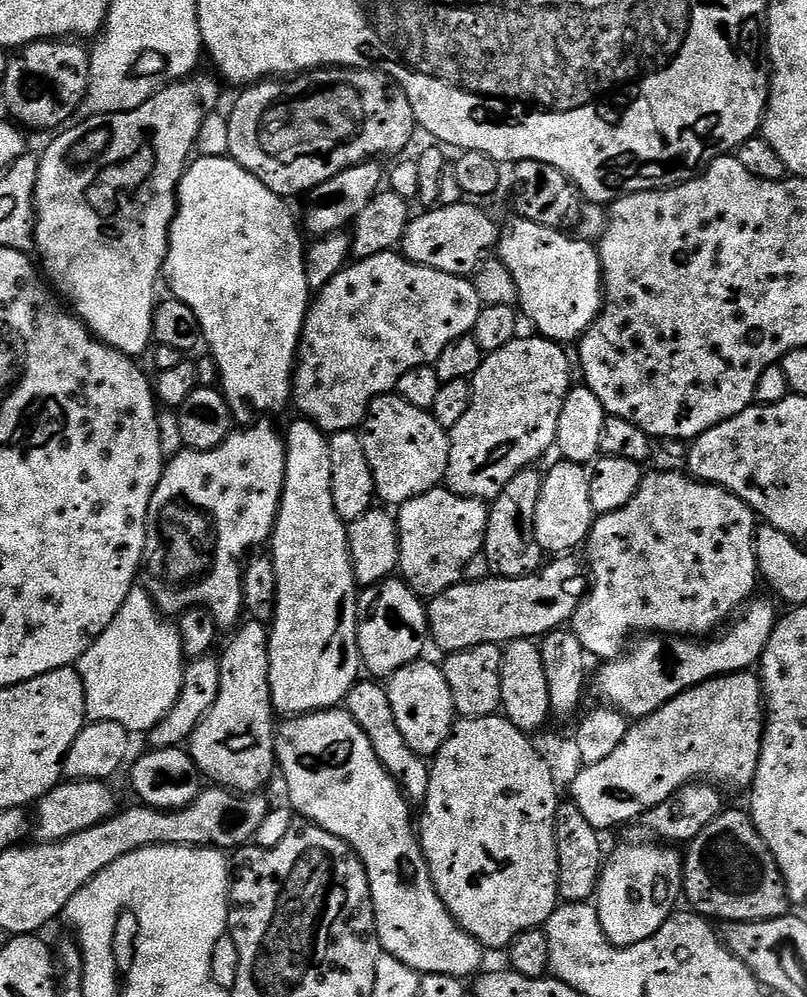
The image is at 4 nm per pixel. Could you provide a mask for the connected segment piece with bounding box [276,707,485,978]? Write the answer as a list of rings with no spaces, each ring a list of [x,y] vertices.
[[[338,707],[328,708],[325,712],[305,712],[303,716],[293,716],[283,723],[279,725],[276,738],[276,758],[279,775],[284,775],[284,784],[292,799],[291,807],[299,815],[301,812],[305,821],[345,840],[360,857],[370,882],[381,949],[421,975],[442,973],[468,978],[468,975],[479,973],[485,953],[483,945],[460,928],[460,923],[452,917],[450,910],[446,910],[437,894],[428,864],[424,861],[424,851],[420,848],[410,802],[396,785],[395,778],[385,770],[382,762],[378,762],[378,754],[374,754],[374,746],[370,746],[370,738],[366,738],[358,722],[354,722],[343,707]]]

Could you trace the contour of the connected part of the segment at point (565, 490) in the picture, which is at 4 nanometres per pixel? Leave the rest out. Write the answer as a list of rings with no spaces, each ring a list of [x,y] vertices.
[[[563,458],[557,459],[557,464],[549,472],[543,473],[544,481],[542,490],[538,494],[538,506],[534,510],[534,534],[538,538],[538,546],[546,554],[572,554],[576,547],[583,545],[587,541],[594,513],[590,502],[590,475],[589,469],[582,464],[575,464]]]

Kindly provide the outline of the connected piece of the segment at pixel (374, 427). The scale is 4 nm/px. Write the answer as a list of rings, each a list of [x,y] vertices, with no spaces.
[[[399,394],[376,397],[359,433],[366,462],[370,462],[374,474],[377,497],[385,500],[385,505],[399,506],[410,498],[418,498],[431,488],[441,487],[448,475],[449,433],[432,417],[431,411],[410,406]]]

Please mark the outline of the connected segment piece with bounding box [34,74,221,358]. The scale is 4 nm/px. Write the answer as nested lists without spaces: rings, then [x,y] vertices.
[[[193,74],[176,81],[175,84],[169,84],[161,92],[154,94],[146,102],[142,102],[142,106],[138,106],[129,112],[111,112],[105,116],[91,116],[88,120],[80,120],[65,127],[63,131],[56,134],[61,134],[61,136],[56,136],[49,142],[44,156],[39,157],[40,169],[38,170],[36,199],[34,201],[34,248],[37,253],[40,251],[41,261],[39,260],[39,263],[42,265],[43,275],[51,281],[57,293],[63,296],[64,292],[65,297],[63,296],[63,299],[70,305],[71,311],[84,321],[84,325],[92,331],[97,340],[101,340],[104,344],[109,344],[114,350],[133,358],[140,358],[144,351],[147,353],[153,343],[152,312],[158,303],[156,279],[159,276],[161,279],[166,268],[168,235],[172,229],[172,219],[176,217],[180,180],[184,177],[184,169],[188,167],[190,157],[197,147],[199,130],[202,128],[203,120],[217,107],[215,104],[220,100],[221,81],[219,79],[216,79],[217,81],[211,80],[208,76],[200,75]]]

